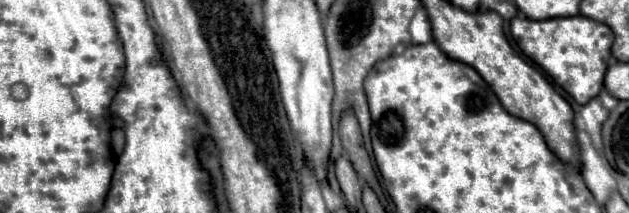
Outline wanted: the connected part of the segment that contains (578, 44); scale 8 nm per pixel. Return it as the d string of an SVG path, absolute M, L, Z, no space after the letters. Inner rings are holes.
M515 16L511 20L511 36L517 40L525 56L539 64L555 84L559 84L577 104L587 104L603 88L603 76L611 58L613 32L607 24L595 22L585 16L529 20Z

